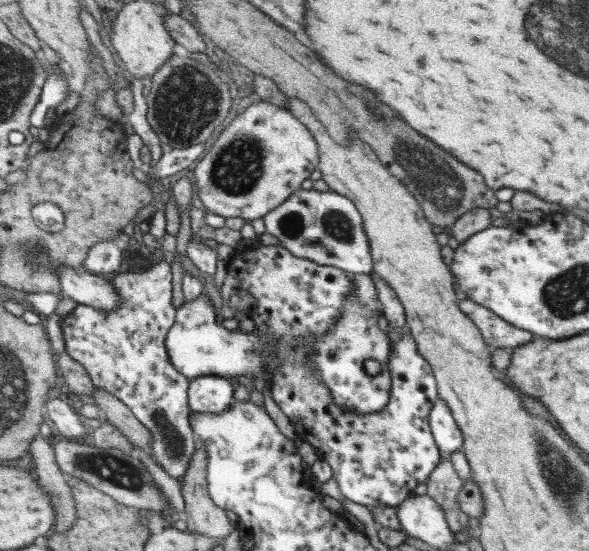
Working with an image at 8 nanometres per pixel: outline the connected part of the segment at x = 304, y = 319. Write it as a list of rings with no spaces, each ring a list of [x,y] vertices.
[[[249,244],[237,249],[237,258],[230,262],[227,273],[238,279],[240,289],[258,301],[247,311],[257,330],[271,336],[273,342],[283,340],[281,349],[269,345],[281,354],[281,367],[271,379],[272,399],[299,428],[318,457],[329,462],[341,494],[368,508],[398,507],[415,495],[417,484],[428,481],[443,460],[443,453],[430,426],[431,410],[440,399],[438,379],[429,361],[418,351],[409,327],[399,335],[385,322],[391,338],[391,399],[385,409],[359,415],[339,407],[311,367],[311,348],[339,322],[353,286],[353,274],[293,255],[280,244]]]

